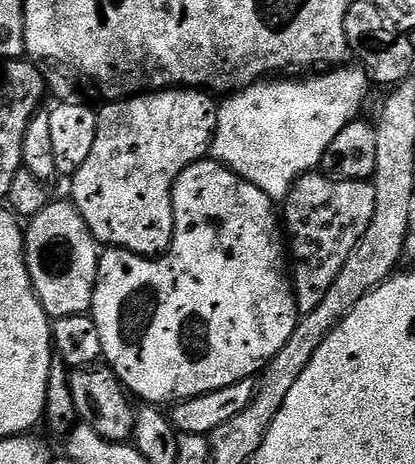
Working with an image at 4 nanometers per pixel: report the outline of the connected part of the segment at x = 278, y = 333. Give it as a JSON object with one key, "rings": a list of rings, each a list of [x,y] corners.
{"rings":[[[203,159],[189,165],[174,181],[174,241],[165,253],[143,257],[141,253],[110,247],[99,256],[92,316],[96,328],[100,330],[102,355],[105,364],[114,368],[123,385],[139,402],[166,407],[189,397],[204,395],[208,391],[220,391],[220,387],[228,387],[245,377],[254,377],[265,369],[266,364],[280,351],[280,347],[288,343],[288,335],[292,335],[300,314],[294,302],[292,277],[288,272],[288,249],[284,244],[284,229],[280,224],[279,214],[277,217],[274,209],[275,202],[264,191],[260,191],[260,187],[237,177],[232,170],[213,159]]]}

